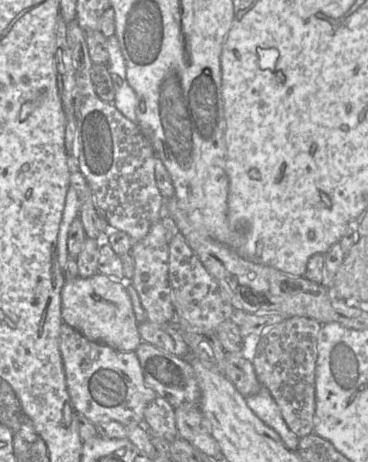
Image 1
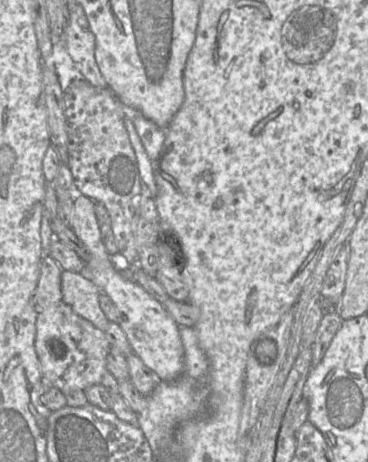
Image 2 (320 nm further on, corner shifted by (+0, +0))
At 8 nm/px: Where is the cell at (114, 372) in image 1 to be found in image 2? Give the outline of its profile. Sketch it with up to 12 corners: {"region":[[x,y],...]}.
{"region":[[42,251],[33,294],[43,379],[63,394],[101,383],[105,333],[61,293]]}

